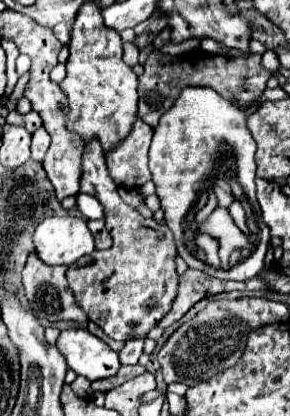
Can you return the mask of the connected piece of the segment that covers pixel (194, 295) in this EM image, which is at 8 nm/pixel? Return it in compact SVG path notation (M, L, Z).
M188 268L180 276L180 288L178 288L178 296L172 304L172 312L168 312L168 316L164 316L164 320L158 326L168 328L176 320L180 320L202 298L214 296L214 294L220 294L220 292L230 292L230 290L274 292L274 288L270 288L264 280L260 280L260 276L252 278L252 280L246 280L246 282L230 282L230 280L216 280L216 278L208 276L206 272Z

